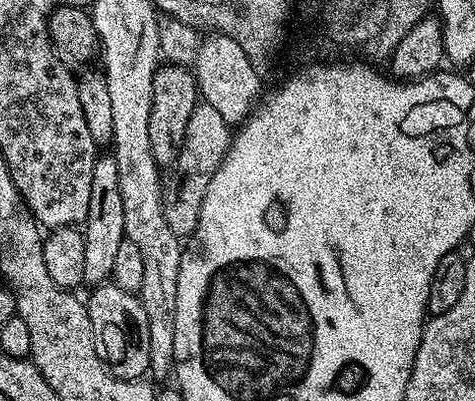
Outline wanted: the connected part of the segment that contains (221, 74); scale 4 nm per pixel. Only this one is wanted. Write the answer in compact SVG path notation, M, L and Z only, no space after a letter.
M208 34L200 41L198 58L194 65L196 90L199 99L203 103L214 106L214 110L218 110L218 114L222 114L222 118L226 118L226 122L230 126L243 124L261 99L262 87L260 88L260 76L256 73L256 68L252 64L255 64L253 57L248 56L246 50L242 50L242 46L238 46L238 42L234 42L234 38L219 34Z

